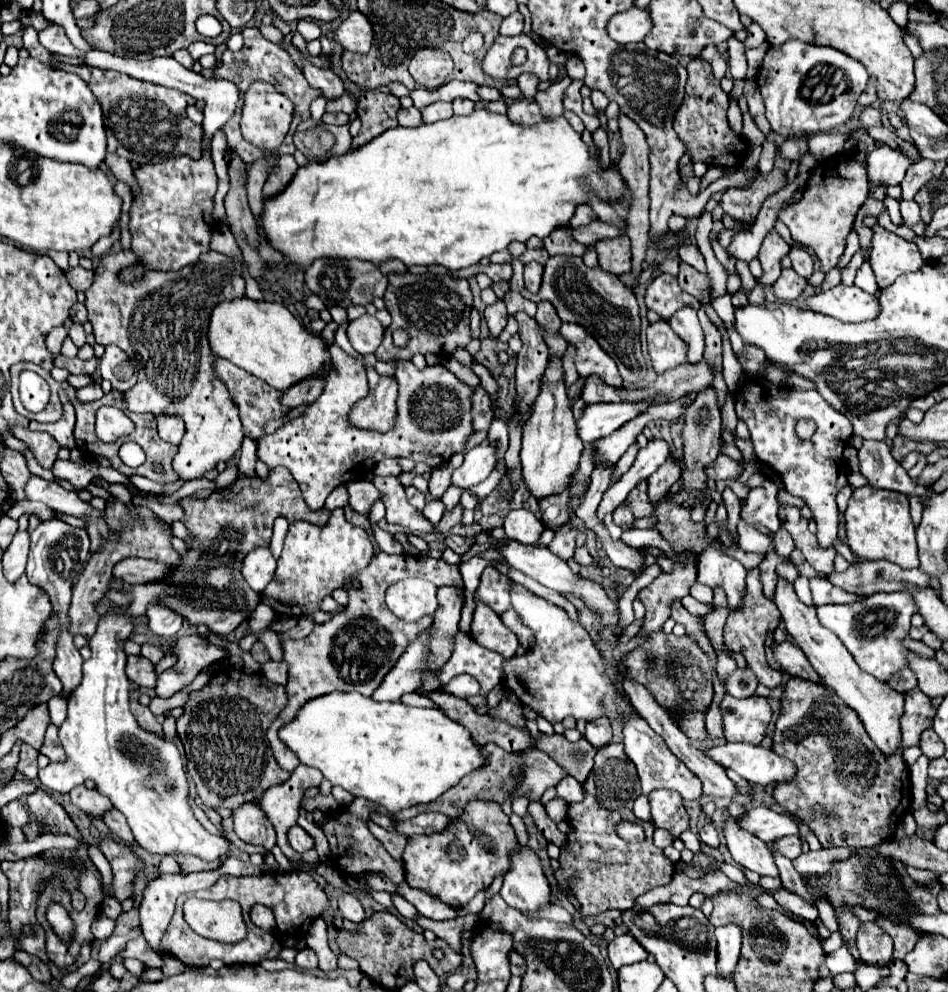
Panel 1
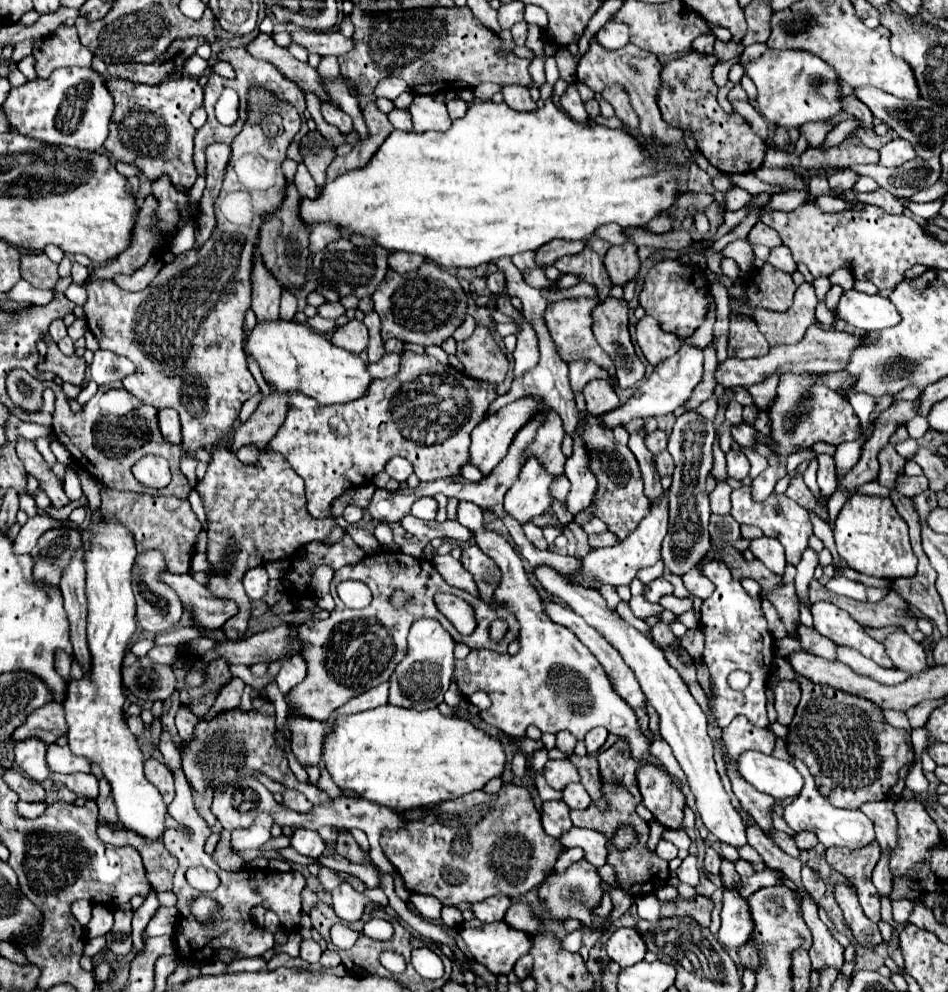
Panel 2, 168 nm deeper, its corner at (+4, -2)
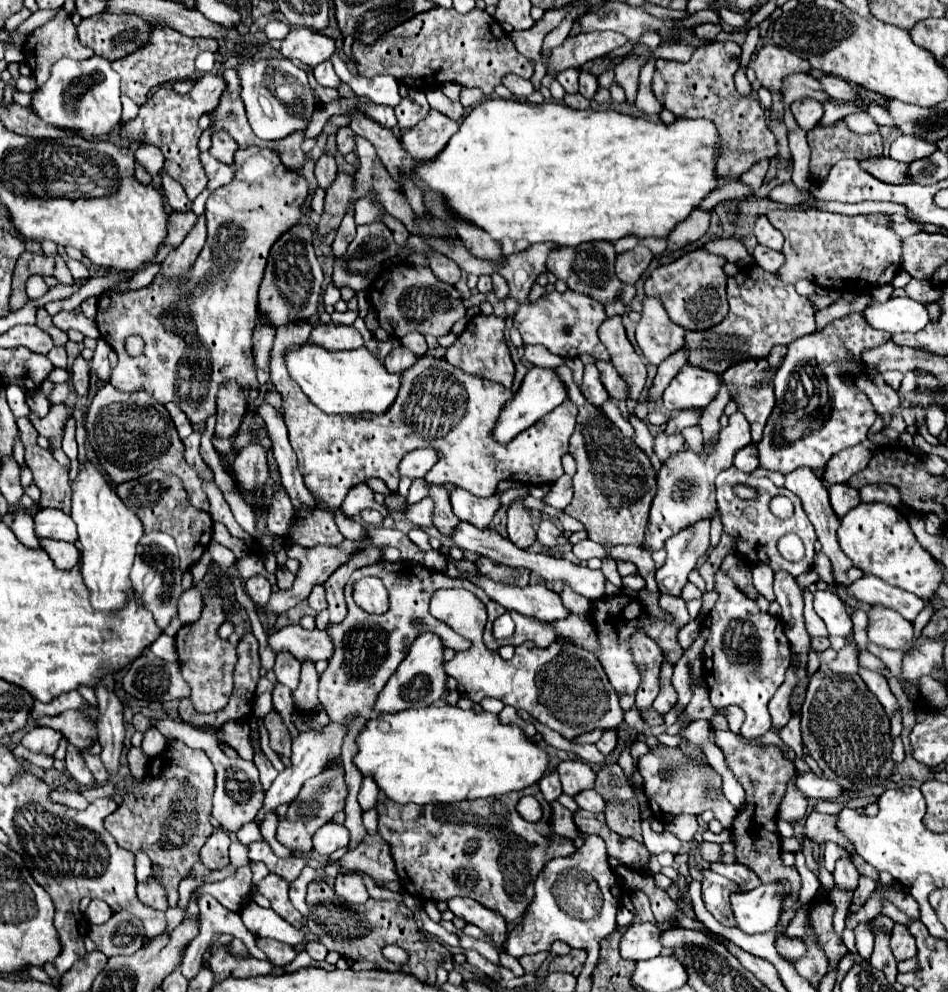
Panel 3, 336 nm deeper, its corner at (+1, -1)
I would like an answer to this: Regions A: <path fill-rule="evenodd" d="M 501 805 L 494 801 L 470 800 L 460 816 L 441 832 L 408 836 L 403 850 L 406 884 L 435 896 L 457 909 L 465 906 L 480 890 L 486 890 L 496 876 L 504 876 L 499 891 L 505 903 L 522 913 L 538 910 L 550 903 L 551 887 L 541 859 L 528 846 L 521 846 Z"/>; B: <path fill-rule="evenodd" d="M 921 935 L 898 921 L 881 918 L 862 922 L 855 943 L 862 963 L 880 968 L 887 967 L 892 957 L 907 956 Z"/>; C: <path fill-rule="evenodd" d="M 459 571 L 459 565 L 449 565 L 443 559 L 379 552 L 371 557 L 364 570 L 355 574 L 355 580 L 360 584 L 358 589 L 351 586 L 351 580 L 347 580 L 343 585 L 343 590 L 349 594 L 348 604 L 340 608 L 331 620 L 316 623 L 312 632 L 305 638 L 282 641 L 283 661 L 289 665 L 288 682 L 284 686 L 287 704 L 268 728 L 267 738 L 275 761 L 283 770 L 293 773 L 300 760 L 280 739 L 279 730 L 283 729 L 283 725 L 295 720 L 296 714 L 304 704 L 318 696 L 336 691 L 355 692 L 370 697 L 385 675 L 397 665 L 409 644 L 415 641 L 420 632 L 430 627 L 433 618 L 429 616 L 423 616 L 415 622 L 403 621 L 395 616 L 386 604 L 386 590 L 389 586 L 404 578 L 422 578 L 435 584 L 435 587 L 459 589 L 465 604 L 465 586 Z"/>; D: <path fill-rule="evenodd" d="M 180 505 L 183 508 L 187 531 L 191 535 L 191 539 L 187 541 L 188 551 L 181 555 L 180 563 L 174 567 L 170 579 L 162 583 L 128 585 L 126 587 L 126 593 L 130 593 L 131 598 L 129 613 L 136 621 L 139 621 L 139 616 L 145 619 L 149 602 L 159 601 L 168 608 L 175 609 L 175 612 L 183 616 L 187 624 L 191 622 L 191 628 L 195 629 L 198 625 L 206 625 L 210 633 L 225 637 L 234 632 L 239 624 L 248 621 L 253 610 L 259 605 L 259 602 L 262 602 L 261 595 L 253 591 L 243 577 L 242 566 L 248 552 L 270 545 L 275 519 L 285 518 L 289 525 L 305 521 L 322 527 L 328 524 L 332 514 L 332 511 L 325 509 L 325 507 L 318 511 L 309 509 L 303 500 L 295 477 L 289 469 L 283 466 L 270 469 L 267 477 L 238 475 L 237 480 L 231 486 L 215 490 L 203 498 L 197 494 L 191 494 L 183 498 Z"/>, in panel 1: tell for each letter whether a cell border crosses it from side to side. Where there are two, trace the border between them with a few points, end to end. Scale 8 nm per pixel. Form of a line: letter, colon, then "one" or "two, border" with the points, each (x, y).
A: two, border (523, 846), (511, 855), (509, 868), (504, 875)
B: two, border (876, 920), (878, 925), (892, 940), (892, 956)
C: one
D: one

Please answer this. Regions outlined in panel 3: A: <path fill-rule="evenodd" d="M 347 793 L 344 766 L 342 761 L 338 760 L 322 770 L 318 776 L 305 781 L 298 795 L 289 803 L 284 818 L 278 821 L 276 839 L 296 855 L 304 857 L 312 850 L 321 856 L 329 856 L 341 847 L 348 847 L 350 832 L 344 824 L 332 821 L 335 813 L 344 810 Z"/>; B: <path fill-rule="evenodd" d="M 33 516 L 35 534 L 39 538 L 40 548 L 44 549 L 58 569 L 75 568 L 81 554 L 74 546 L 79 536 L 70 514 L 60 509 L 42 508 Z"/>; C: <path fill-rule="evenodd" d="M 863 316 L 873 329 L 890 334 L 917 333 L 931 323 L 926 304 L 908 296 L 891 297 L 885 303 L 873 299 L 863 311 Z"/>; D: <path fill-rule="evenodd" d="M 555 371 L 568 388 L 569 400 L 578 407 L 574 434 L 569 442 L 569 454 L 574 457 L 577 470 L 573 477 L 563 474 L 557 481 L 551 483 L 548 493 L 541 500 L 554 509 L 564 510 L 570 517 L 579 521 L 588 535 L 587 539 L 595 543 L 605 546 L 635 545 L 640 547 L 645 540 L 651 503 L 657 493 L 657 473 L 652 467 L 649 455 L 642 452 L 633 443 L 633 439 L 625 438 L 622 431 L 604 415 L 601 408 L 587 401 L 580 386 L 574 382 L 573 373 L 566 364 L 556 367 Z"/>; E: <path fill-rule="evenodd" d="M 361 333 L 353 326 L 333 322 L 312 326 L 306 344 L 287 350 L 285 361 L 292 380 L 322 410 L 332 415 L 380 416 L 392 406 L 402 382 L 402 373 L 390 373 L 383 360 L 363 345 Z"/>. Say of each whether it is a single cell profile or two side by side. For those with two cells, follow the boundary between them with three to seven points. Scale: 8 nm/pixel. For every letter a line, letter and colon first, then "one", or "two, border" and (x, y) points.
A: two, border (331, 821), (326, 822), (312, 836), (313, 849)
B: two, border (39, 538), (49, 537), (73, 544)
C: one
D: two, border (573, 477), (571, 479), (572, 498), (562, 509)
E: two, border (306, 342), (330, 350), (350, 350), (362, 346)

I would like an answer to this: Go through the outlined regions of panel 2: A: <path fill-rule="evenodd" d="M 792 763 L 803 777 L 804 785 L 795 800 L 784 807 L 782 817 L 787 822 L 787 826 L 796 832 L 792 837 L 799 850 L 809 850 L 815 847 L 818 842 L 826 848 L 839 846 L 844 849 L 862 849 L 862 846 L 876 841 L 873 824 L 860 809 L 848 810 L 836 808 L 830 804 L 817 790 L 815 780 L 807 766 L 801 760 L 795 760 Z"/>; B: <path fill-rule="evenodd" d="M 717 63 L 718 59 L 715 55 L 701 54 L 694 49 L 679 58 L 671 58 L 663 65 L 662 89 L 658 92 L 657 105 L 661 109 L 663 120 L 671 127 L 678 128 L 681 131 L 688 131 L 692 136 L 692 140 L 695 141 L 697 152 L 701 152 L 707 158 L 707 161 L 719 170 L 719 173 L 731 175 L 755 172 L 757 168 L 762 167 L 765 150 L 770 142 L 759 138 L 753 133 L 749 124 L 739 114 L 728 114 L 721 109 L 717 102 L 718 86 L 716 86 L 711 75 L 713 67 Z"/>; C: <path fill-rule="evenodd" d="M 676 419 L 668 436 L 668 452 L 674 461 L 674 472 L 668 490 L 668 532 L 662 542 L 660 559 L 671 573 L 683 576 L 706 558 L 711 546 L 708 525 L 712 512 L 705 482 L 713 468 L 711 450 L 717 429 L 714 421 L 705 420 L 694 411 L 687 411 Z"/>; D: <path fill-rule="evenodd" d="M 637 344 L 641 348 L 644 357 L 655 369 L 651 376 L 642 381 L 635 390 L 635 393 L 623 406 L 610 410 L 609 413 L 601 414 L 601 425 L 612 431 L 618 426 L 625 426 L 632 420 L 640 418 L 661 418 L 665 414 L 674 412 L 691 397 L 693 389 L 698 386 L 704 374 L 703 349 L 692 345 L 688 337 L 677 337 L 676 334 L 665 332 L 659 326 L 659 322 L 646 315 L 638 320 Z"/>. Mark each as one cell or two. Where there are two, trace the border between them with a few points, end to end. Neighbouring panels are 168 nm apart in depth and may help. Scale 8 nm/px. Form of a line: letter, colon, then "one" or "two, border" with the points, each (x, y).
A: two, border (796, 833), (803, 830), (810, 831), (818, 841)
B: one
C: one
D: two, border (678, 337), (678, 350), (655, 367)

